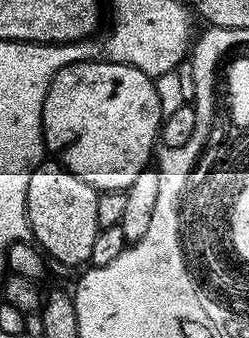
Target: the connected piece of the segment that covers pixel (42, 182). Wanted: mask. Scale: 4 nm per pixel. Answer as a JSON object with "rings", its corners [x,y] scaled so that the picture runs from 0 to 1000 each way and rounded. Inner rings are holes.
{"rings":[[[177,479],[129,509],[108,565],[108,675],[129,686],[137,719],[217,778],[225,769],[237,781],[345,784],[361,772],[373,713],[402,680],[390,657],[398,571],[398,559],[357,550],[357,538],[325,538],[309,515],[221,479]]]}

